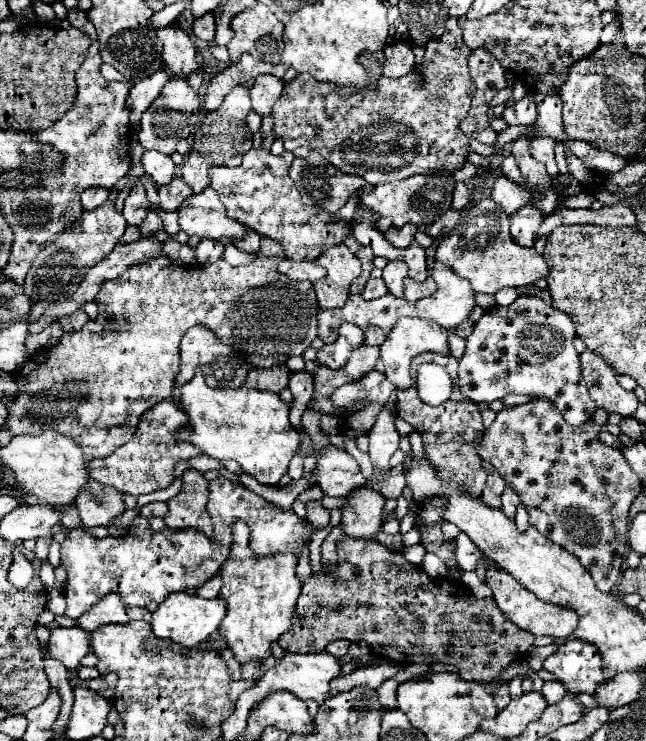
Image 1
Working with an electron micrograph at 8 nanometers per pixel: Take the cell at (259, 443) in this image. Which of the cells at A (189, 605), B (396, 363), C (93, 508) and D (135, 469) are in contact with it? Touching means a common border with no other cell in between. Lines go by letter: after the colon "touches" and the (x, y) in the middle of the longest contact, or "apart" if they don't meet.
A: apart
B: apart
C: apart
D: touches (185, 441)

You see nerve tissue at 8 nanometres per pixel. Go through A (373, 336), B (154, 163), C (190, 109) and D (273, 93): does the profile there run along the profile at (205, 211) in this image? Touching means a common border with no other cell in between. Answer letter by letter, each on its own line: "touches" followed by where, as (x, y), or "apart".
A: apart
B: apart
C: apart
D: apart

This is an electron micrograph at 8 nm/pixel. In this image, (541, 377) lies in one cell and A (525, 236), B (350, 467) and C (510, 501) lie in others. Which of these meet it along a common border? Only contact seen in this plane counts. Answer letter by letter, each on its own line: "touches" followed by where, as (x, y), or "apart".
A: apart
B: apart
C: apart

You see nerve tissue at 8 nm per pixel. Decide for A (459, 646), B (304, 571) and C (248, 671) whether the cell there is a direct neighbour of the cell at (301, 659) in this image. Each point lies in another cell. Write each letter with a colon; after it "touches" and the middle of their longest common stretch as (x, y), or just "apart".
A: touches (305, 652)
B: apart
C: touches (260, 679)

